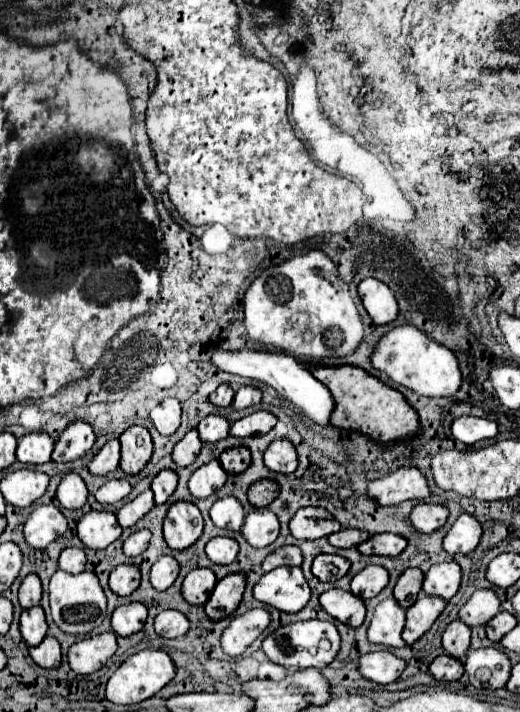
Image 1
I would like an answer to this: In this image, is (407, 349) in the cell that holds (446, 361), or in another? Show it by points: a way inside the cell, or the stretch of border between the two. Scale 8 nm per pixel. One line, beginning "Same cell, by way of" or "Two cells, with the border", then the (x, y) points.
Same cell, by way of (426, 356)

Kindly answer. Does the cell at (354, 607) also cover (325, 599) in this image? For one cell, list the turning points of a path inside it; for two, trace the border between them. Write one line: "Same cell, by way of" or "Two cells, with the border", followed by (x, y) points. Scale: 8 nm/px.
Same cell, by way of (340, 601)

